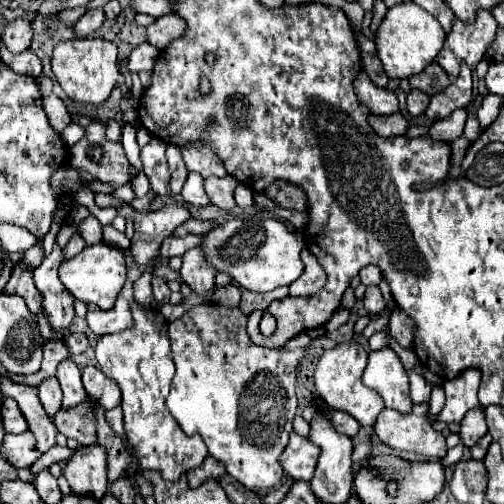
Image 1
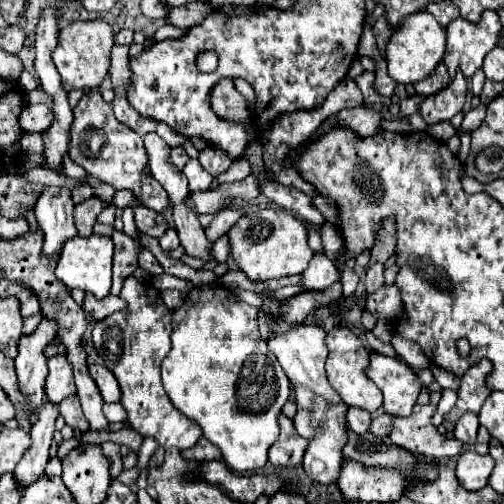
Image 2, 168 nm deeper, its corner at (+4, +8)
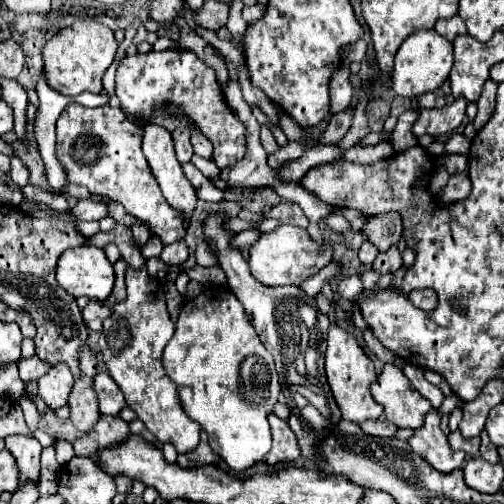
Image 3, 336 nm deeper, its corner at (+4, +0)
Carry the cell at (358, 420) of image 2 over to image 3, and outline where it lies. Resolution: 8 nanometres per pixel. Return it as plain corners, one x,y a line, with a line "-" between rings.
366,420
366,422
360,424
360,428
370,436
382,436
382,438
392,438
396,434
396,430
398,430
388,420

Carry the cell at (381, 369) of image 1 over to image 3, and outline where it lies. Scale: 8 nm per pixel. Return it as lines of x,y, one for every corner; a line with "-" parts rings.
384,364
382,374
370,386
372,396
384,406
386,420
398,428
420,428
432,404
412,388
402,368

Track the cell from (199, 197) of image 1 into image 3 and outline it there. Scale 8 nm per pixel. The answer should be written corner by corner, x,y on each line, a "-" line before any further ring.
192,162
182,164
186,178
192,182
192,186
196,188
196,194
200,200
208,200
208,202
220,202
224,198
224,190
216,188

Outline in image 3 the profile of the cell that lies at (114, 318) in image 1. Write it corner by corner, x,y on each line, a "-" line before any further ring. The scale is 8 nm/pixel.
90,300
88,306
82,310
82,316
84,316
86,326
88,326
90,330
94,330
94,332
102,332
102,322
104,322
104,318
108,318
110,314
112,314
112,310
110,310
106,304
98,302
98,300

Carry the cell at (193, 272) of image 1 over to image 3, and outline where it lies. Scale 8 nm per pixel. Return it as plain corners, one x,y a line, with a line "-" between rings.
148,124
144,128
142,150
168,204
182,210
184,216
190,218
198,198
176,158
170,132
166,128
158,128
156,124

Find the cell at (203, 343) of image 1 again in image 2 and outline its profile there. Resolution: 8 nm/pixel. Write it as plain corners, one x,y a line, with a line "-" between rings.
200,286
190,290
180,310
172,314
172,350
162,362
164,390
186,418
200,424
204,436
222,450
224,462
234,472
256,472
268,462
268,450
278,438
278,416
290,398
290,380
278,360
270,356
266,342
260,340
256,324
258,308
238,300
224,286

